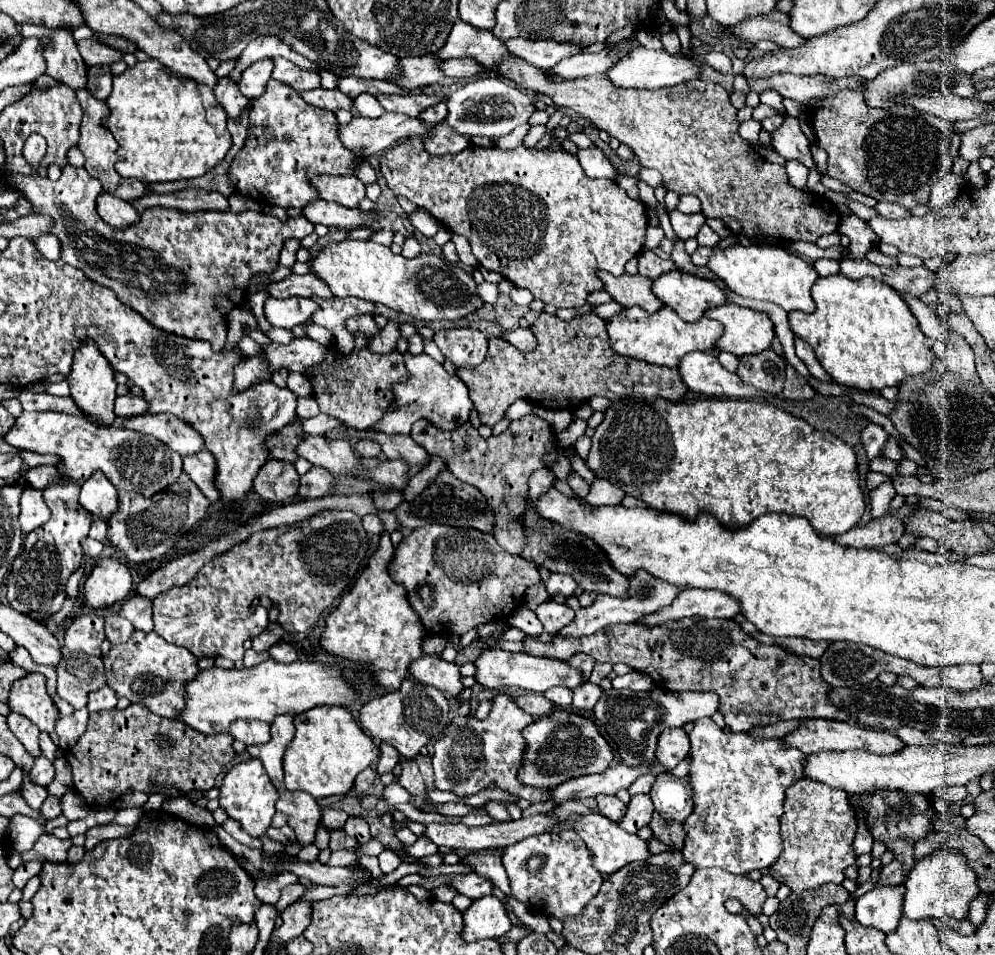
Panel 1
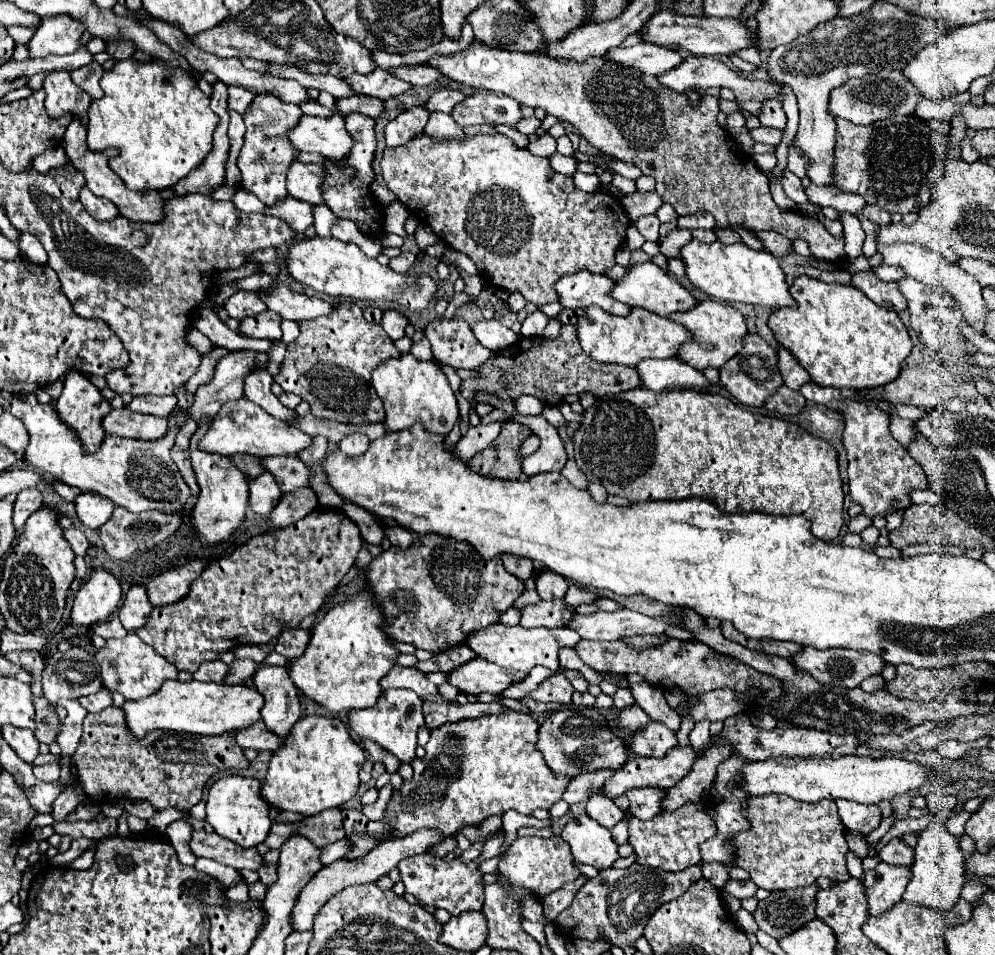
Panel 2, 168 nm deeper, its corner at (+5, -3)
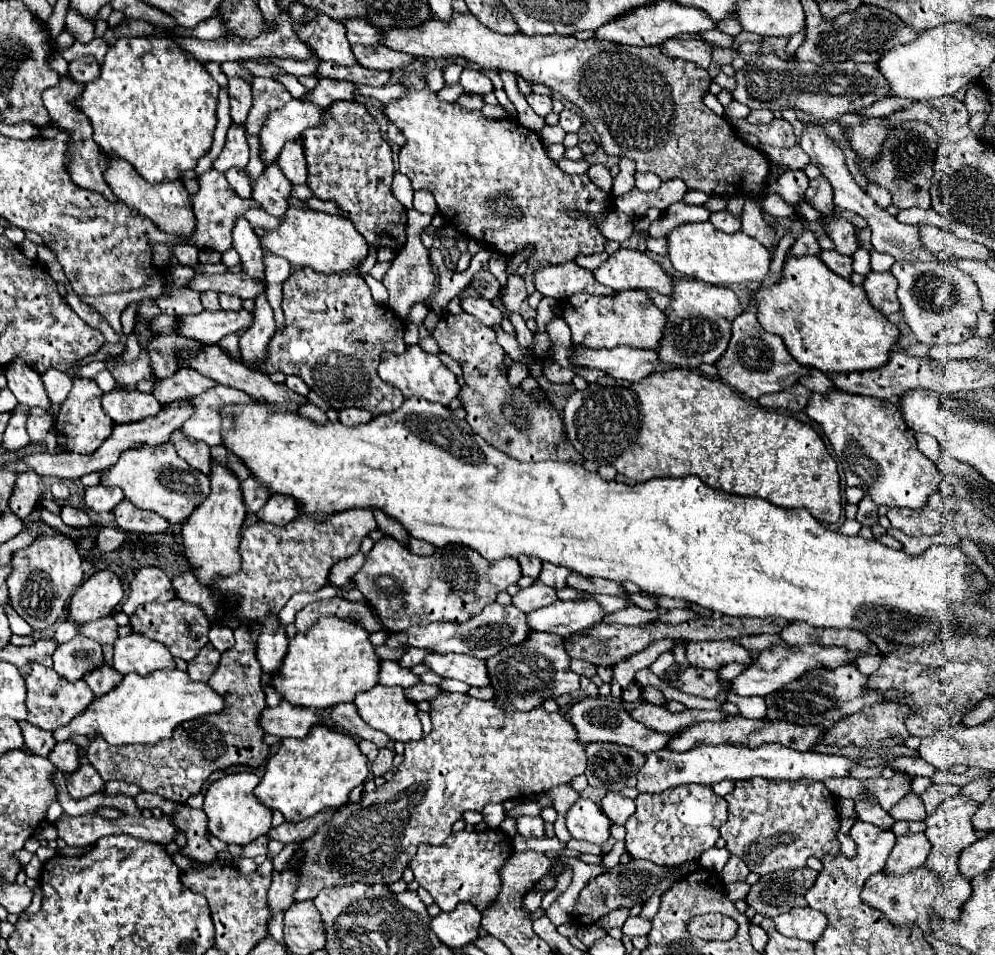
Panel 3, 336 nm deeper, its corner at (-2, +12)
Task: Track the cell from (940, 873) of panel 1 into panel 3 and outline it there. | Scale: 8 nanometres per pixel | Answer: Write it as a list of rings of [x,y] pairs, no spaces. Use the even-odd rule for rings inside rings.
[[[955,795],[955,797],[951,797],[951,799],[945,799],[945,801],[937,807],[937,811],[925,819],[925,823],[927,823],[925,837],[927,837],[929,843],[931,843],[931,853],[929,853],[929,857],[927,857],[927,861],[925,861],[925,869],[933,871],[939,879],[945,879],[945,881],[947,881],[949,877],[959,875],[959,867],[957,867],[959,853],[961,853],[965,847],[969,847],[971,843],[977,841],[975,829],[973,829],[973,825],[971,825],[971,817],[975,815],[977,807],[979,807],[979,805],[977,805],[975,801],[969,801],[969,799],[963,797],[963,795]]]

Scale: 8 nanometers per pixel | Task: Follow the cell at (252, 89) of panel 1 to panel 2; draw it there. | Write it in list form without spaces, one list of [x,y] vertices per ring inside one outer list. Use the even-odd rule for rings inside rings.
[[[230,86],[228,88],[228,108],[242,114],[242,116],[246,114],[252,98],[254,98],[254,94],[248,92],[246,88],[240,88],[240,86]]]

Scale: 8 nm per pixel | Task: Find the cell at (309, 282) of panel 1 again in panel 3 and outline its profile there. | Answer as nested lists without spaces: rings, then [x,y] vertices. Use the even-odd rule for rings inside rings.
[[[219,293],[219,301],[221,301],[221,309],[241,309],[243,307],[243,299],[235,297],[235,295],[227,295],[227,293]]]

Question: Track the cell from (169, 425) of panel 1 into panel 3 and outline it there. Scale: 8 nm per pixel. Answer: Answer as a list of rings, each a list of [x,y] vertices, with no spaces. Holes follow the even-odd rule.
[[[109,391],[103,395],[103,411],[115,423],[133,423],[157,415],[161,411],[161,403],[149,393]]]

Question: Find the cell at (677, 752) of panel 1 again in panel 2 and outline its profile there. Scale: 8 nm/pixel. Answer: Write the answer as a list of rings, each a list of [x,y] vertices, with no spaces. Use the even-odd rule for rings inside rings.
[[[660,722],[646,724],[630,738],[630,742],[632,742],[632,750],[638,756],[654,756],[654,758],[664,756],[670,748],[674,748],[678,744],[676,732],[666,728]]]

